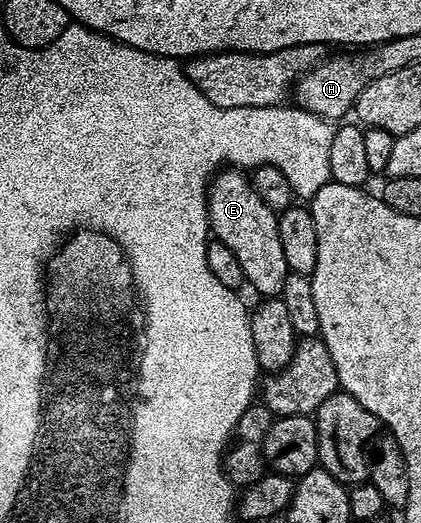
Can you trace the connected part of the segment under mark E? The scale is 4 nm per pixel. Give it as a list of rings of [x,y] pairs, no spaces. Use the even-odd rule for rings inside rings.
[[[221,169],[212,176],[208,184],[208,225],[215,242],[227,245],[238,257],[238,265],[242,265],[244,282],[260,294],[260,297],[279,297],[282,285],[290,274],[286,265],[286,256],[282,254],[282,240],[278,238],[278,215],[258,197],[252,188],[249,176],[240,169]]]

